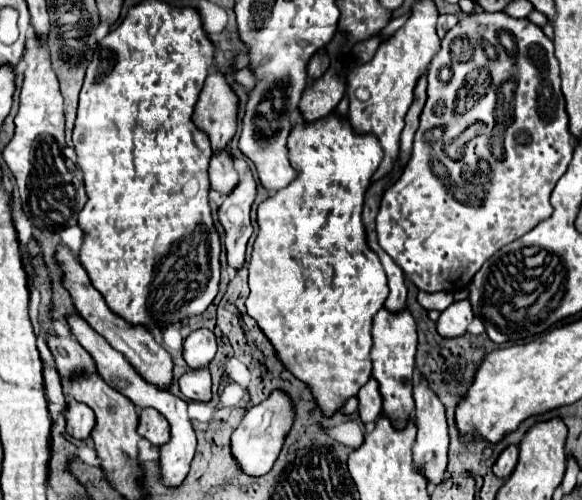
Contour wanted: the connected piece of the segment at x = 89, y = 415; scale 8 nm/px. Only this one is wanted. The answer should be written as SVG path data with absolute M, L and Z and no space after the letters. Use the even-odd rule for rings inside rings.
M68 399L66 401L66 431L74 439L88 439L94 427L94 413L90 407Z

